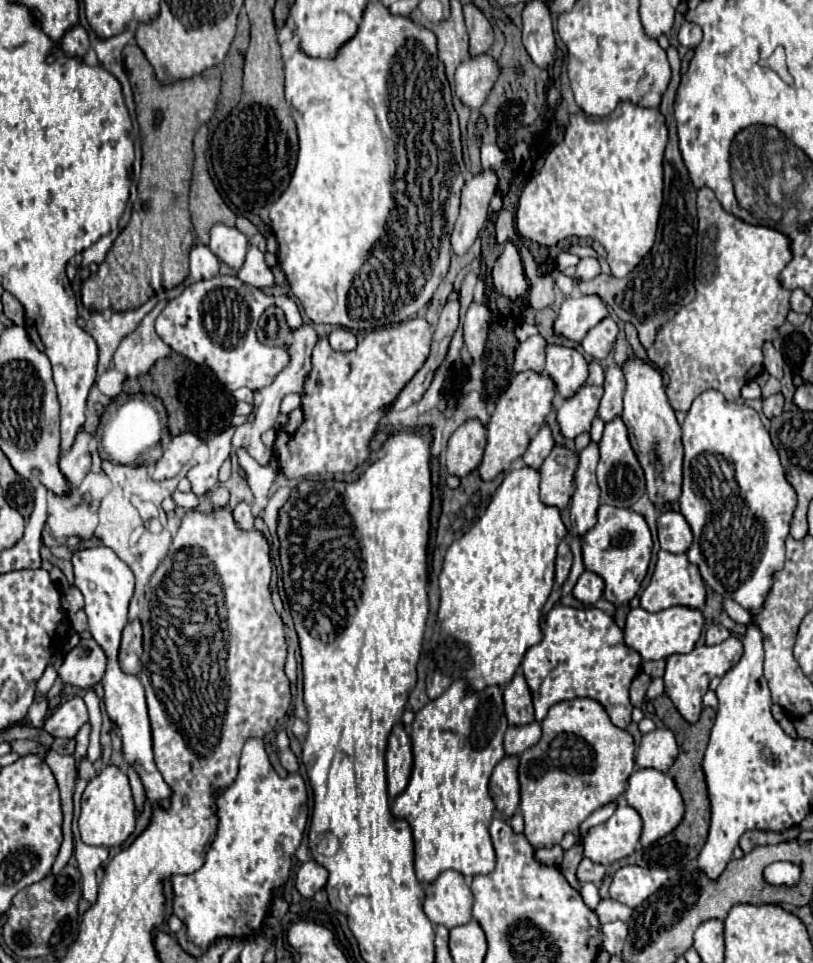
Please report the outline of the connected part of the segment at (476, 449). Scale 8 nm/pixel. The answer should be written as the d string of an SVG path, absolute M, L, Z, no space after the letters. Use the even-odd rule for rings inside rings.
M477 419L465 421L449 439L447 451L445 451L445 461L447 461L447 471L449 475L455 477L465 477L473 469L479 467L485 451L485 439L487 431Z

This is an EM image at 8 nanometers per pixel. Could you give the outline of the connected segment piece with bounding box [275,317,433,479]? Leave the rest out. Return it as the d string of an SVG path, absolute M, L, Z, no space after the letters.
M409 319L387 329L377 329L365 335L363 343L349 353L337 353L321 339L313 351L313 369L305 381L301 405L291 413L291 421L277 433L275 453L281 469L289 479L303 479L323 473L351 473L357 465L365 465L369 457L369 441L375 435L379 419L405 387L405 383L421 369L431 351L433 333L425 319Z

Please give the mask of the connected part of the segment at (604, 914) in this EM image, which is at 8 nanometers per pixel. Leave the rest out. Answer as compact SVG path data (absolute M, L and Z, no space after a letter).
M601 899L601 903L597 905L597 915L599 915L599 921L601 925L611 923L615 919L621 919L621 921L628 921L632 916L633 910L623 903L617 903L615 899Z

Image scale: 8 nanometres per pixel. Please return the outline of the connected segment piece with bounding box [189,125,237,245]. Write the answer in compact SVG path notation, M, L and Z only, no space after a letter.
M203 125L195 135L195 165L193 165L193 181L189 191L189 209L191 209L193 227L197 239L203 245L209 243L209 231L213 225L223 223L233 227L237 219L233 211L223 203L221 195L217 193L209 177L205 151L207 151L207 127Z

